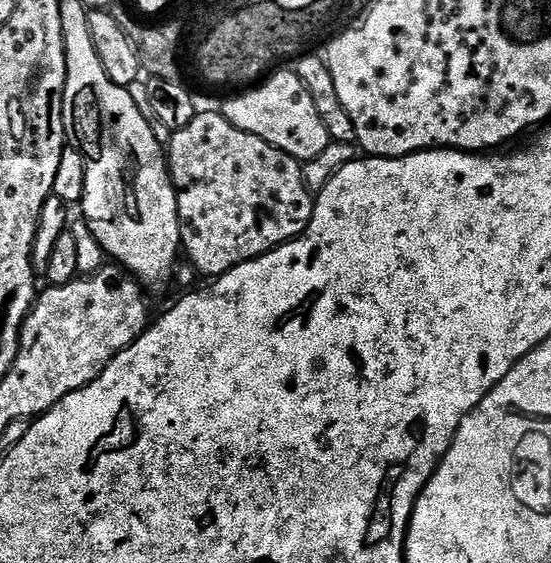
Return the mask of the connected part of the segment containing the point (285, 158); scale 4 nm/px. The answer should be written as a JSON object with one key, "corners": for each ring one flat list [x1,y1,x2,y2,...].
{"corners":[[216,112,216,114,197,113,196,118,190,120,190,124,186,124,186,128,175,131,171,137,172,143,167,143,166,146,166,157,172,181,178,191,176,203,178,204,178,216,180,217,180,244,183,253,185,255,188,253,188,258,192,261,193,268,198,273,205,274,208,280,215,280,222,277,223,274,230,272,238,264,249,262,255,258,261,258,263,254,270,253,270,251,282,245,283,242,290,242,292,239,300,237,307,230,312,219,314,194,304,182,303,165,297,162,295,158,290,157,286,152,282,152,270,144,266,144,266,140,262,140,250,132,242,132,242,128,230,124,230,120,226,120,223,113,220,112]]}

